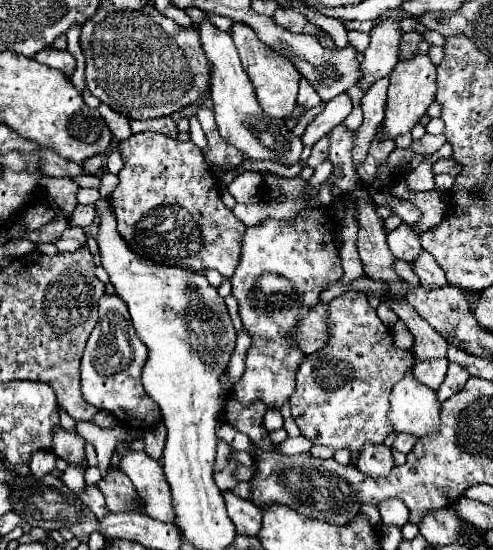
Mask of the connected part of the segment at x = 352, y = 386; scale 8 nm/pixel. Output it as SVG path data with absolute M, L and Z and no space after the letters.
M355 290L329 302L325 318L329 328L327 344L311 356L305 356L297 370L297 388L291 396L291 414L301 434L313 444L351 448L353 462L361 446L369 440L381 444L393 426L387 418L389 394L395 380L413 368L411 350L393 346L391 330L369 306L365 294Z

